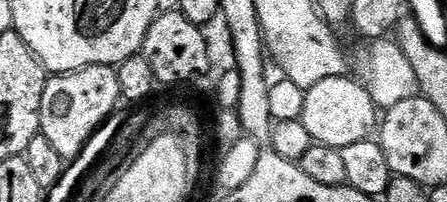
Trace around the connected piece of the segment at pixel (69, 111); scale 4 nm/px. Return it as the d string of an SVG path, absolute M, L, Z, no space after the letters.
M91 65L71 73L53 75L43 89L39 109L41 135L51 141L59 157L67 161L78 159L87 141L114 114L117 103L122 102L119 77L112 67Z

